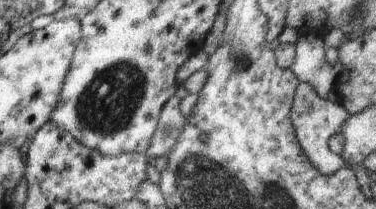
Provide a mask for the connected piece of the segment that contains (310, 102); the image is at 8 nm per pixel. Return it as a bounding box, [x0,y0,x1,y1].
[290,80,349,174]

